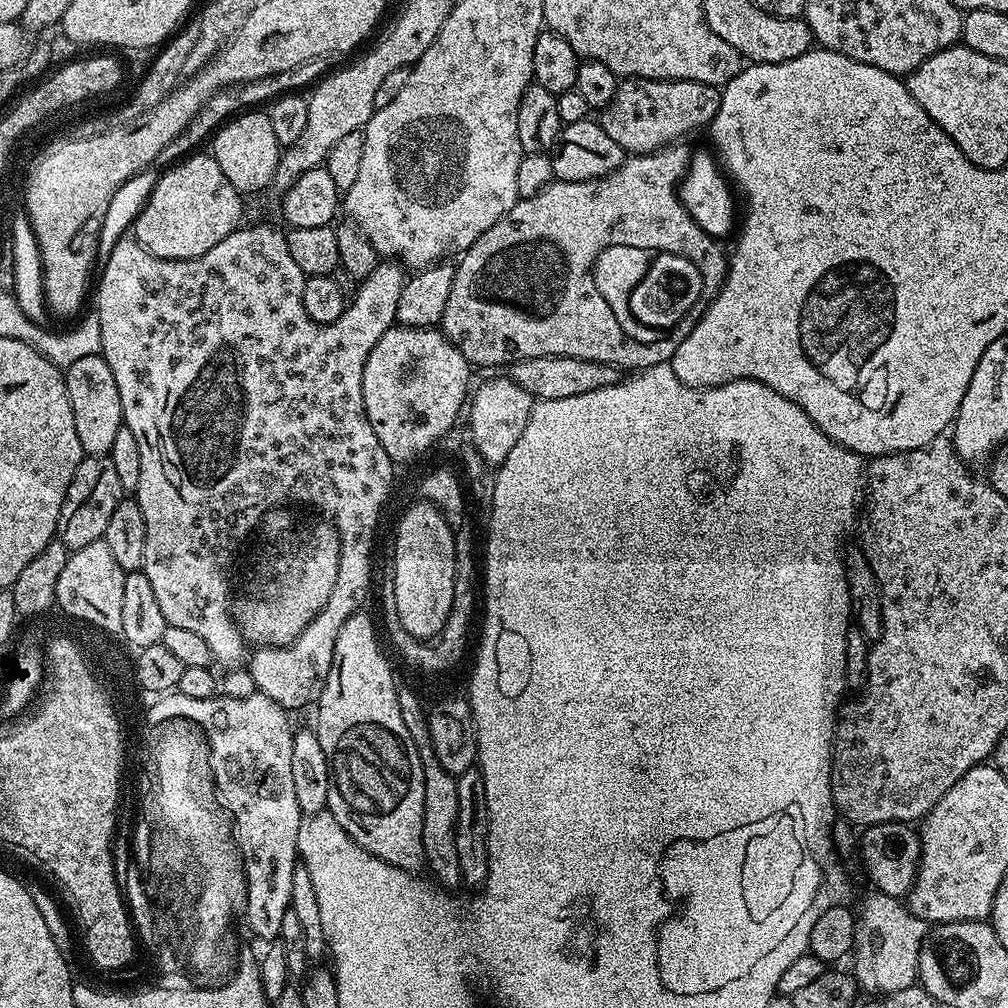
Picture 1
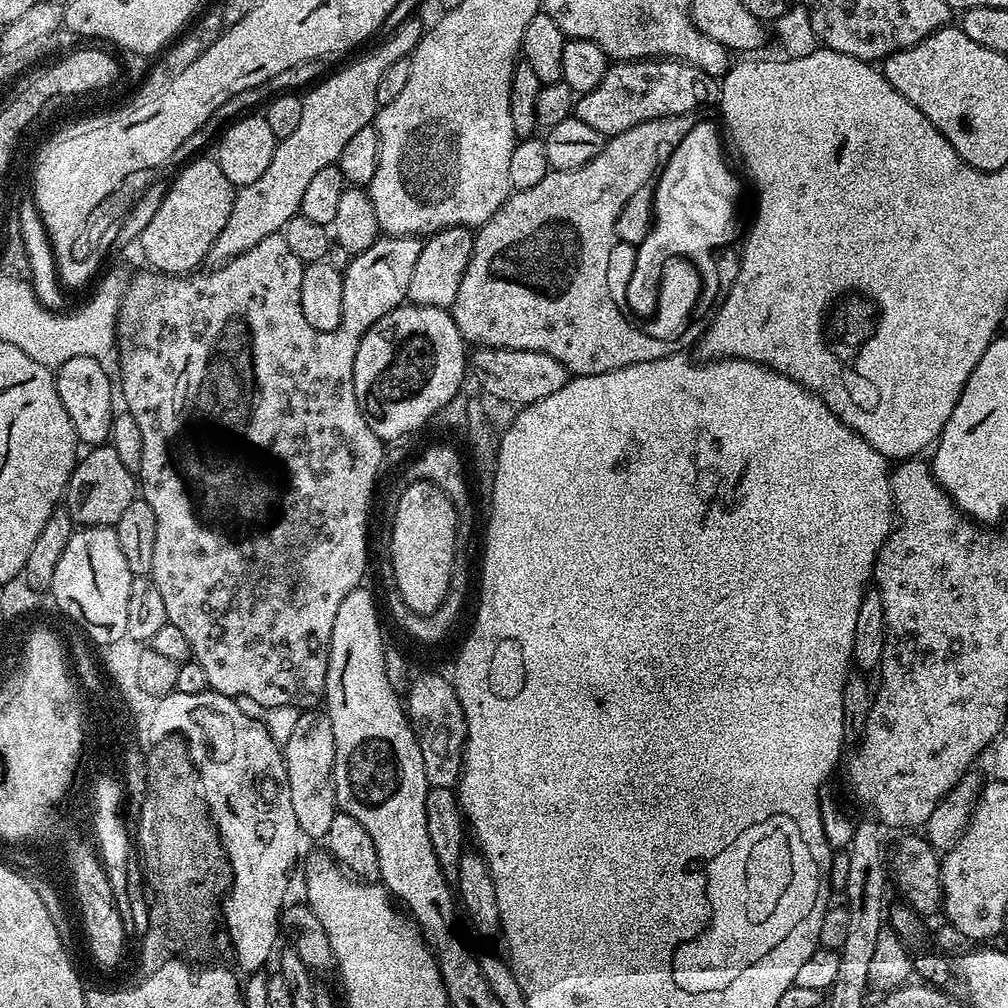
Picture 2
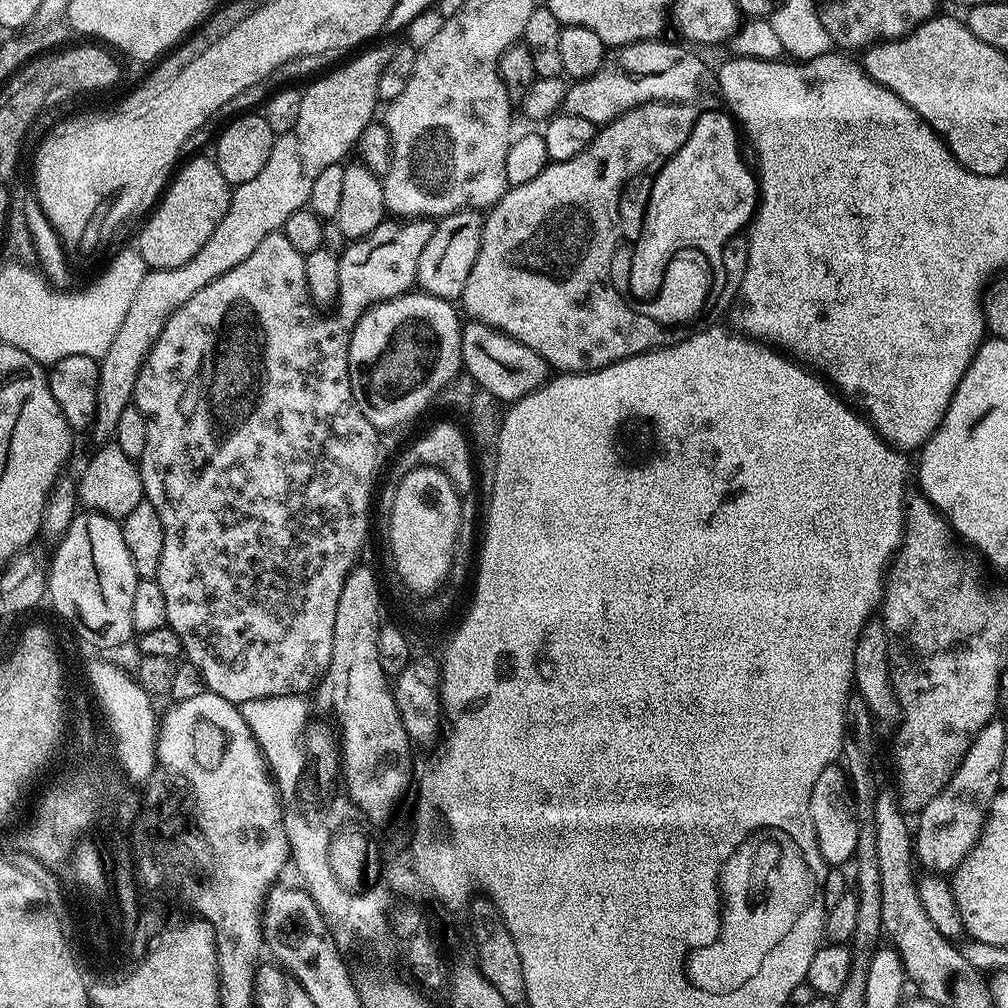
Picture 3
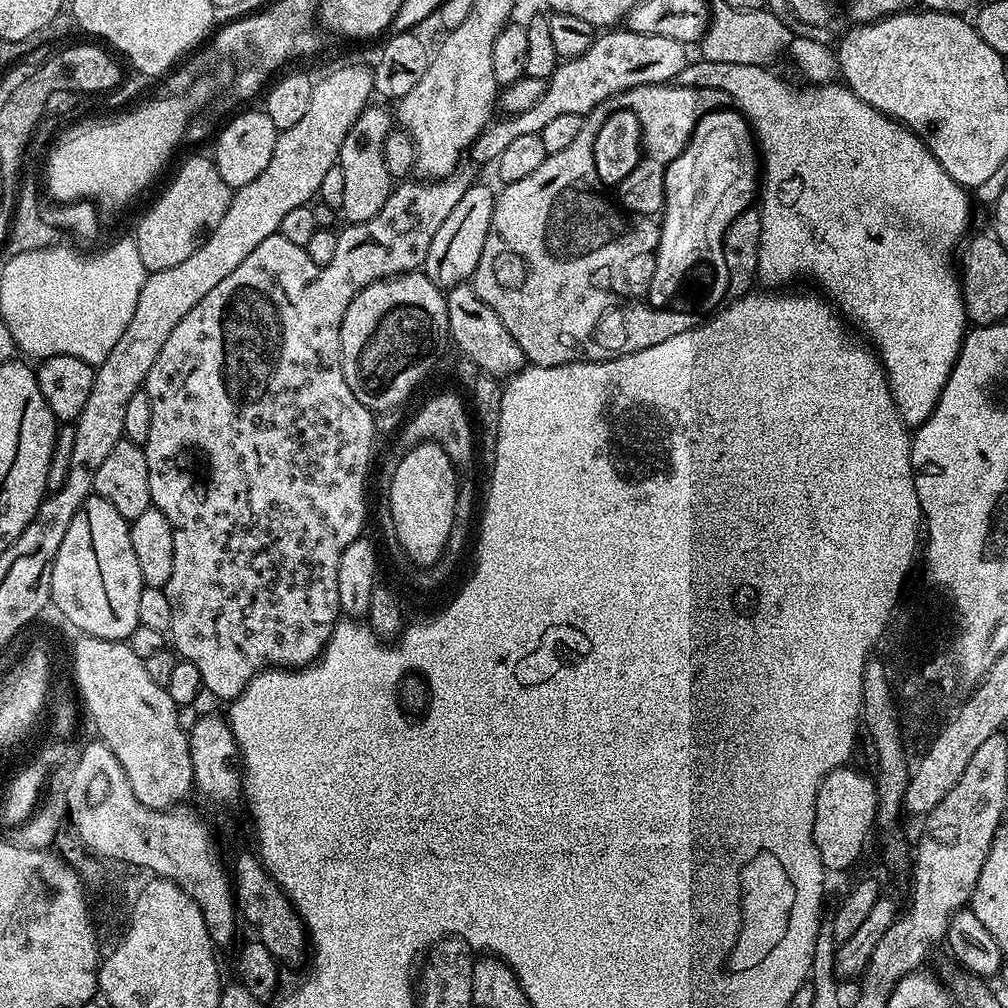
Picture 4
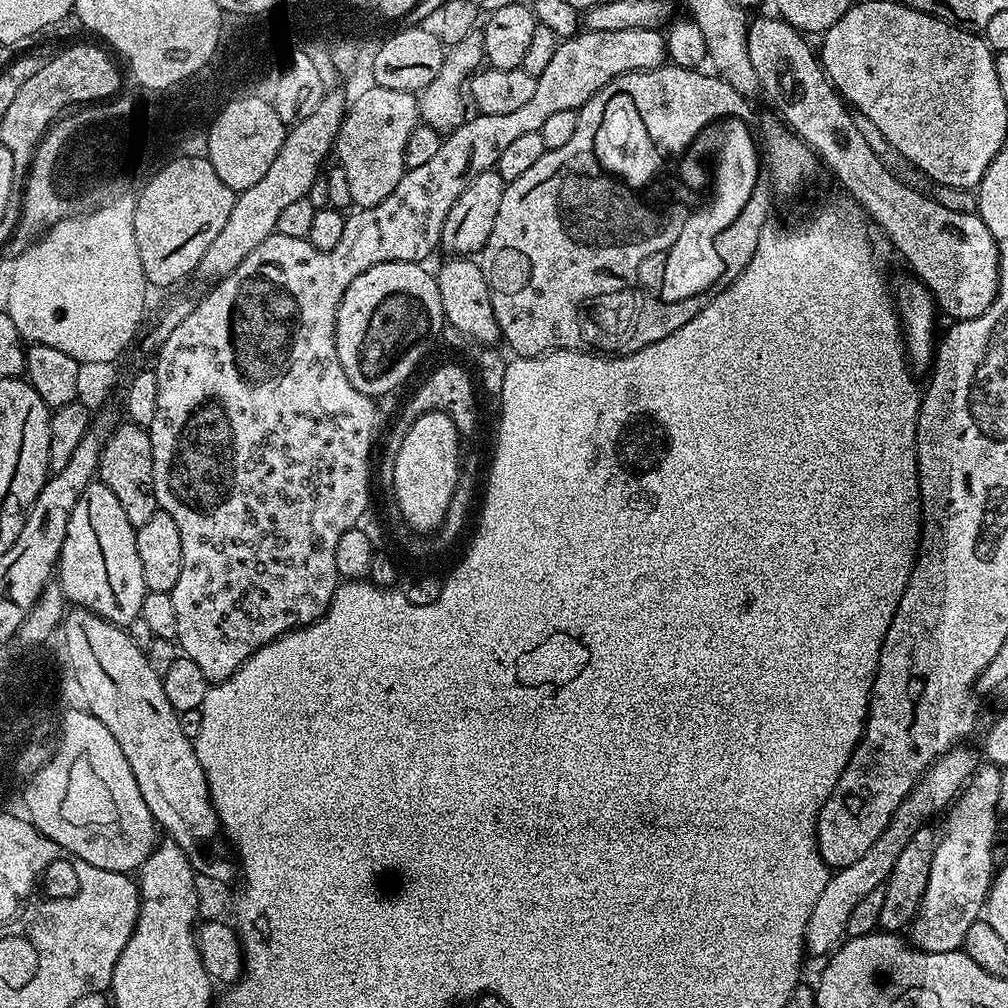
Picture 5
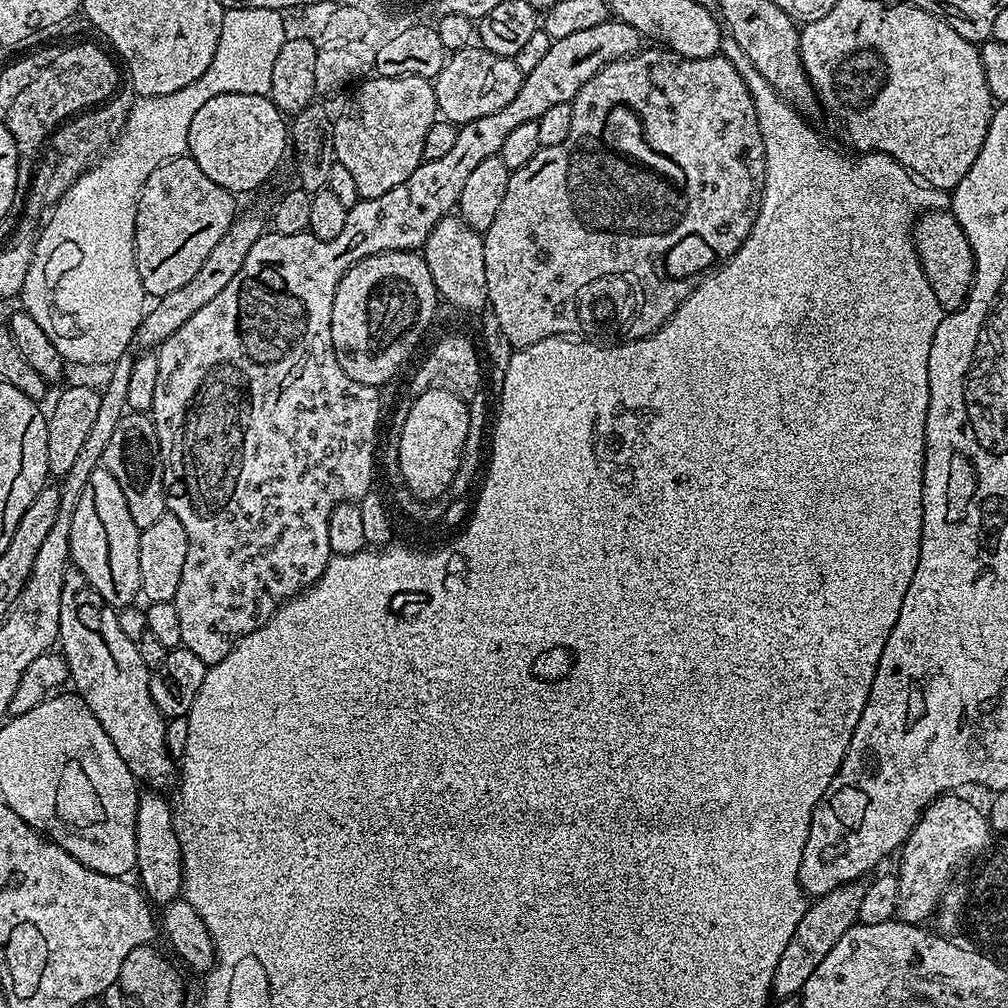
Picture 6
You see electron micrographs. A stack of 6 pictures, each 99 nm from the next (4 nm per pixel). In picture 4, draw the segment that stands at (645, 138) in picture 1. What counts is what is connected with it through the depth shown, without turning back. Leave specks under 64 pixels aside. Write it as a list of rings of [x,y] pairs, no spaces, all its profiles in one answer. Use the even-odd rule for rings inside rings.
[[[608,30],[597,35],[596,40],[578,58],[561,60],[554,74],[545,83],[542,98],[535,106],[517,116],[493,119],[482,130],[470,149],[470,157],[476,164],[491,165],[500,157],[502,150],[516,141],[521,134],[540,134],[553,118],[562,114],[578,114],[585,117],[601,104],[619,92],[634,86],[666,84],[675,81],[690,63],[689,49],[674,38],[662,38],[654,34],[638,34],[627,30]]]

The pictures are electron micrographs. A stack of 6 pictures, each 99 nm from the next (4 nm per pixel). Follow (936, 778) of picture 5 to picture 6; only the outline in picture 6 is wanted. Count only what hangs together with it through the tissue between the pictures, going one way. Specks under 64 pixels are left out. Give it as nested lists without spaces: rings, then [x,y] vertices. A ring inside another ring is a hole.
[[[860,882],[843,884],[830,890],[830,894],[815,897],[809,903],[806,914],[802,914],[802,922],[798,922],[790,943],[786,945],[786,950],[782,950],[782,958],[778,958],[778,970],[772,983],[772,992],[777,997],[796,996],[801,992],[806,986],[806,978],[810,978],[810,974],[818,970],[822,958],[826,958],[826,954],[830,954],[830,950],[834,948],[834,942],[838,942],[838,938],[842,938],[846,930],[856,925],[864,889],[865,885]]]

